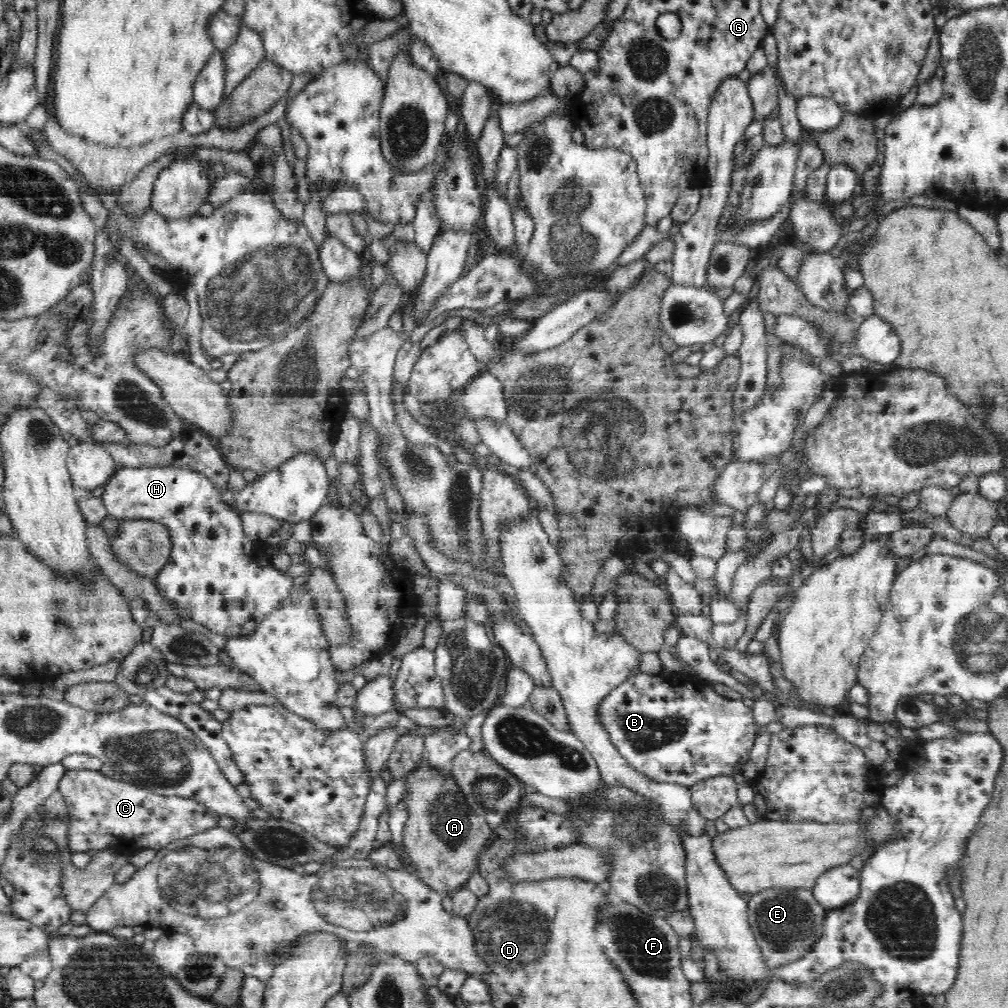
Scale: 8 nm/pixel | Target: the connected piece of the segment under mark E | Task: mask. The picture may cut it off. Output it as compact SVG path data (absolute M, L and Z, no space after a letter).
M764 889L751 895L747 903L748 923L770 972L776 967L793 963L797 958L810 954L812 946L818 942L818 938L822 938L819 932L828 908L817 903L811 889Z

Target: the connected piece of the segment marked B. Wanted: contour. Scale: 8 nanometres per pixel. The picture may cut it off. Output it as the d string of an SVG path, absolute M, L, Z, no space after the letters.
M638 673L622 682L618 688L614 688L613 692L610 692L606 696L606 700L600 704L600 721L604 723L606 732L609 733L612 744L618 749L618 752L628 761L630 766L634 767L636 771L646 774L648 778L654 778L654 781L665 783L676 783L683 787L692 786L696 781L706 780L712 778L717 774L732 775L737 769L749 762L750 750L754 744L756 738L756 727L754 727L754 716L752 715L752 708L746 707L741 700L728 699L721 695L718 695L710 683L705 683L695 675L679 674L658 674L649 675L644 673Z

